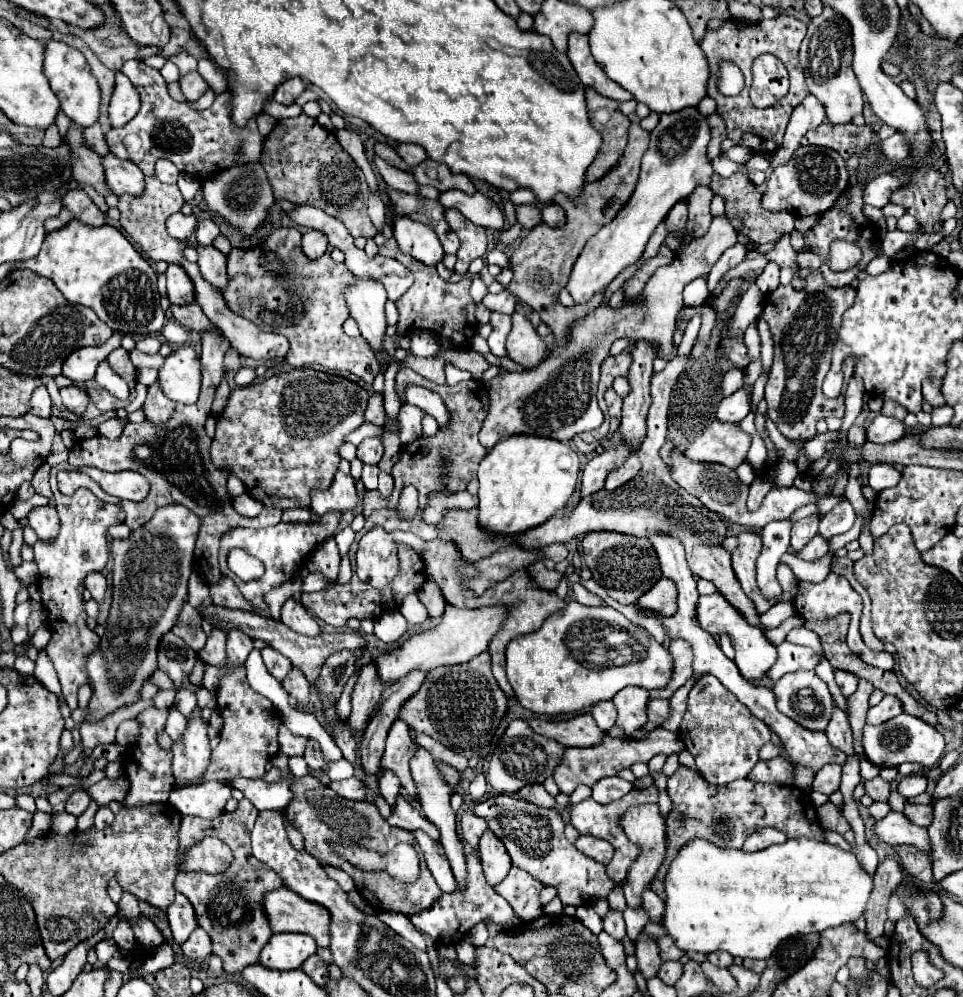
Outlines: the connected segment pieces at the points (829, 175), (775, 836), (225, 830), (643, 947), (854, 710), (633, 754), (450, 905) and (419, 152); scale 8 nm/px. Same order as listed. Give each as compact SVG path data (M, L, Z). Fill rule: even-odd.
M807 145L799 147L789 163L779 165L773 169L765 197L763 197L763 207L769 211L781 211L787 209L793 217L803 217L803 215L817 215L825 213L827 209L833 207L833 201L837 195L841 195L849 185L849 173L845 169L843 157L827 147L817 147L817 145Z
M765 827L765 829L759 829L757 833L749 835L747 841L745 841L745 845L743 845L743 849L749 851L749 853L753 853L753 851L761 851L761 849L765 849L769 845L785 843L785 841L787 841L785 833L781 833L781 831L773 829L773 827Z
M245 797L239 801L237 809L233 813L221 813L221 817L215 817L213 821L203 821L199 817L183 817L181 823L181 849L191 847L191 843L199 843L203 837L211 835L221 839L231 851L233 851L233 865L225 873L179 873L175 877L175 889L183 893L191 905L195 907L199 925L207 931L213 943L213 955L221 957L223 971L225 973L239 973L243 967L255 963L259 959L259 951L263 949L265 941L273 935L269 917L265 917L263 909L263 897L265 893L273 889L281 889L281 877L273 873L267 865L261 865L251 853L249 835L253 829L253 823L257 819L259 811L253 807L251 801L245 801Z
M645 933L637 937L637 971L649 981L657 975L659 967L661 967L661 959L659 959L659 951L657 951L657 943L653 941L653 937L647 937Z
M860 680L855 695L847 697L847 713L853 729L853 739L855 739L855 751L863 753L861 745L861 729L865 725L865 713L869 709L869 697L874 691L874 687L865 680Z
M663 727L653 729L645 739L633 739L633 737L623 737L623 739L617 737L615 739L611 735L605 735L601 739L601 745L597 745L597 747L567 747L553 777L555 777L555 783L559 785L561 793L571 795L575 791L575 787L581 783L591 787L595 781L609 777L609 775L617 775L621 769L631 767L633 763L639 763L639 761L649 763L649 759L657 753L671 755L671 753L679 753L681 749L685 749L685 743L681 741L681 737L677 733L663 729Z
M477 853L467 855L467 885L453 891L451 901L445 901L445 893L443 893L441 899L435 901L427 911L421 911L411 917L413 925L421 933L433 937L441 945L453 945L453 943L461 941L471 927L475 927L479 921L487 921L487 919L493 923L501 923L503 927L511 927L511 925L519 923L519 917L513 915L511 905L505 899L501 899L501 895L485 881Z
M397 143L397 145L395 145L395 149L397 149L397 153L407 161L407 165L409 165L409 167L419 165L421 161L425 161L425 159L427 159L425 149L423 149L421 145L415 145L415 143Z

